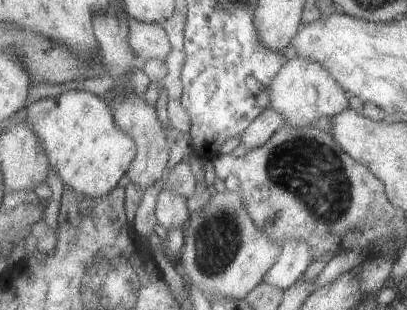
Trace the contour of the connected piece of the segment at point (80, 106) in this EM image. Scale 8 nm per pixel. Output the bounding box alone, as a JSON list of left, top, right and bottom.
[28,90,138,198]

